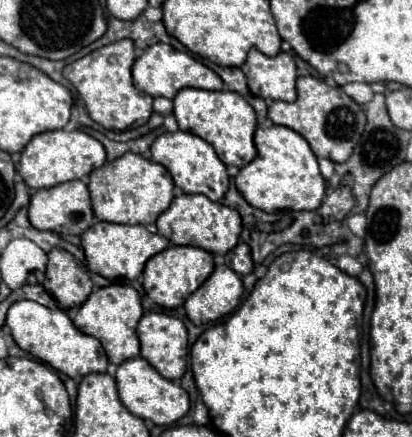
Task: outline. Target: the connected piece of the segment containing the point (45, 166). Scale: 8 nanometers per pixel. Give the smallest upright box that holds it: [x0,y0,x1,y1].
[19,130,105,190]

